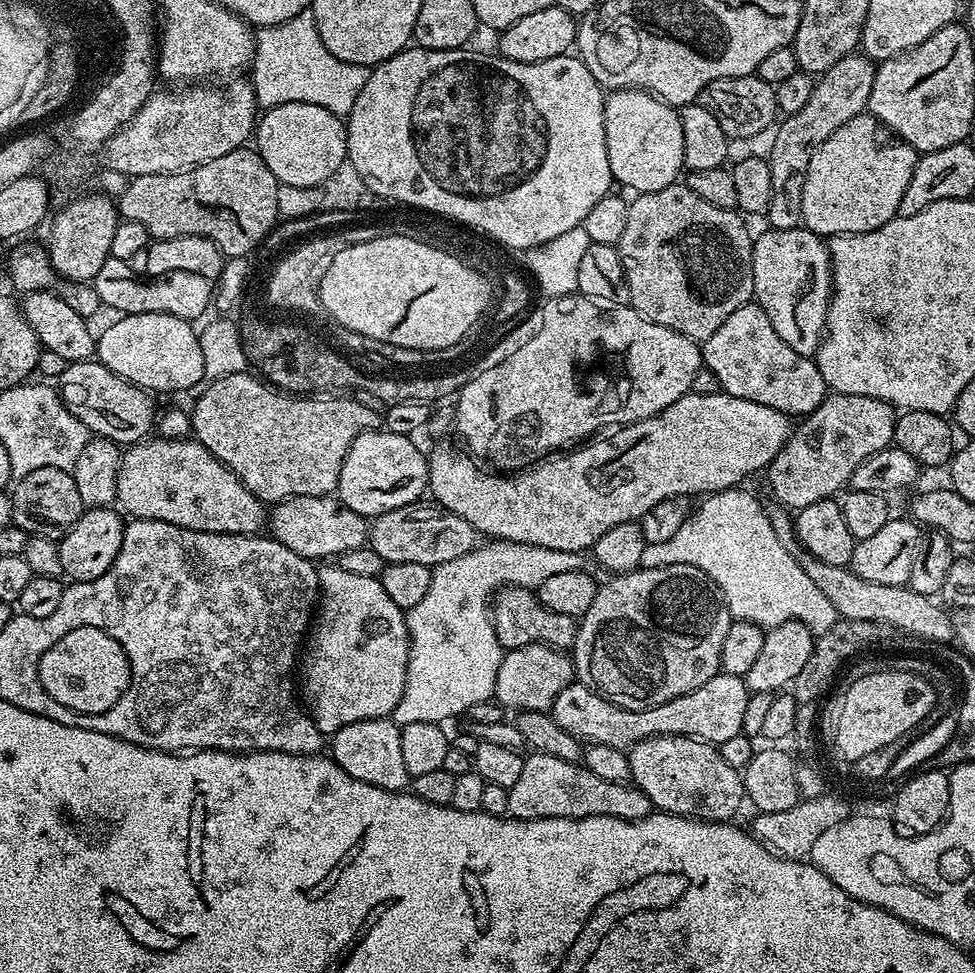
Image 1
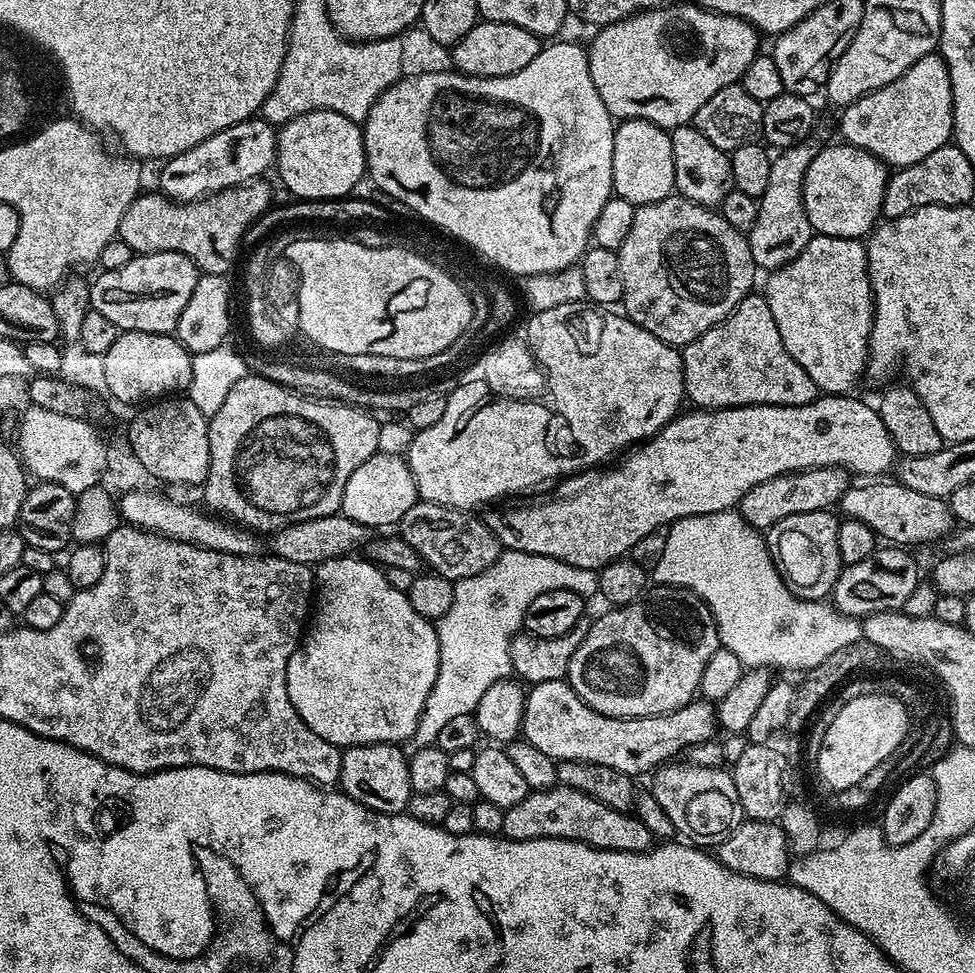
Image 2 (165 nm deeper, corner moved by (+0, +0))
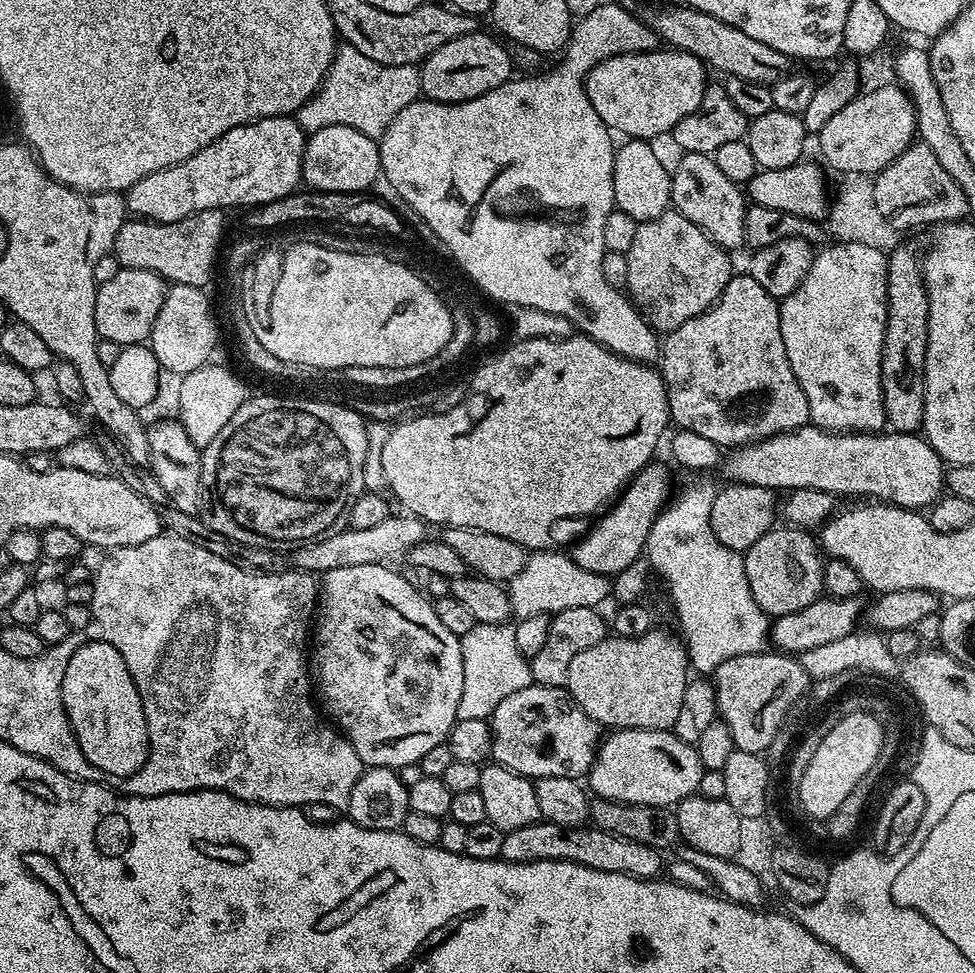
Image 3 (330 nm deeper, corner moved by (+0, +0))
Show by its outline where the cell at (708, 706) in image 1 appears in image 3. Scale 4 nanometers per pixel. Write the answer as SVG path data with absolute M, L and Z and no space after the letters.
M533 683L529 688L502 698L490 718L492 726L492 755L495 763L506 766L518 774L537 781L551 776L565 776L579 781L587 777L589 768L596 761L596 750L602 740L602 728L576 707L567 687L547 688Z

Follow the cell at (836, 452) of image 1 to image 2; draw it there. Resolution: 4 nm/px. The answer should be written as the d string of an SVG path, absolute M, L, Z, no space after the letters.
M807 468L805 472L785 472L782 476L775 476L751 488L740 499L738 511L751 528L767 530L774 527L782 518L790 518L790 514L828 510L839 505L842 494L849 487L850 476L844 470Z

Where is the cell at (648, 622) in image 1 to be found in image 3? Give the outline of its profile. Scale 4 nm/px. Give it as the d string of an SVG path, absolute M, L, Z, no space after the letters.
M651 630L636 639L605 638L600 644L582 650L582 654L570 662L567 689L576 705L592 720L612 730L622 728L646 728L668 730L678 718L682 694L689 683L690 665L685 645L664 632Z

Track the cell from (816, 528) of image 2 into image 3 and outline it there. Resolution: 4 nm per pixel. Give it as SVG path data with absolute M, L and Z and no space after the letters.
M783 527L765 532L742 556L754 602L772 618L802 610L821 599L824 592L825 561L820 560L817 537L807 528Z

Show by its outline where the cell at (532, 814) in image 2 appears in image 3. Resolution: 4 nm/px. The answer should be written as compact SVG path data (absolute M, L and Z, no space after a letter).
M547 822L522 826L519 830L504 833L500 856L515 864L529 864L539 860L569 860L594 870L606 870L614 874L626 874L641 878L656 878L661 875L661 853L642 842L615 836L595 826L564 828Z

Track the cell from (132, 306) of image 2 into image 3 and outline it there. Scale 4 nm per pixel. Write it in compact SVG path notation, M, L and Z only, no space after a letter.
M121 268L110 282L99 285L96 290L94 322L96 335L100 340L109 340L121 346L142 344L151 337L152 323L162 310L166 291L166 282L150 270Z

